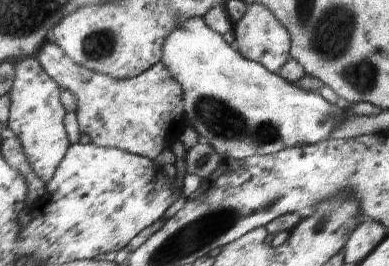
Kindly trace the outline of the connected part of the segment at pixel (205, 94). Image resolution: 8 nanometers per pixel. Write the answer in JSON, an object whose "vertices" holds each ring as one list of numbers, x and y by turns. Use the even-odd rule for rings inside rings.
{"vertices":[[193,17,186,23,183,23,178,29,174,30,171,36,165,41,164,58,161,60,173,74,173,78,180,82,185,88,185,108,188,126,198,133,201,140,209,143,216,153,222,158,234,158,241,160,249,158,251,155,272,155,277,154,280,150,286,147,300,147,301,145,317,144,321,141,328,141,336,128,342,126,349,118,349,106,353,103,344,102,343,105,338,105,332,101,324,99,319,93,308,92,298,88,296,84,287,82,281,78,280,74,273,74,268,71,261,63,250,61,240,54,235,47,229,46,223,40,223,36,218,34,205,23,203,18]]}

